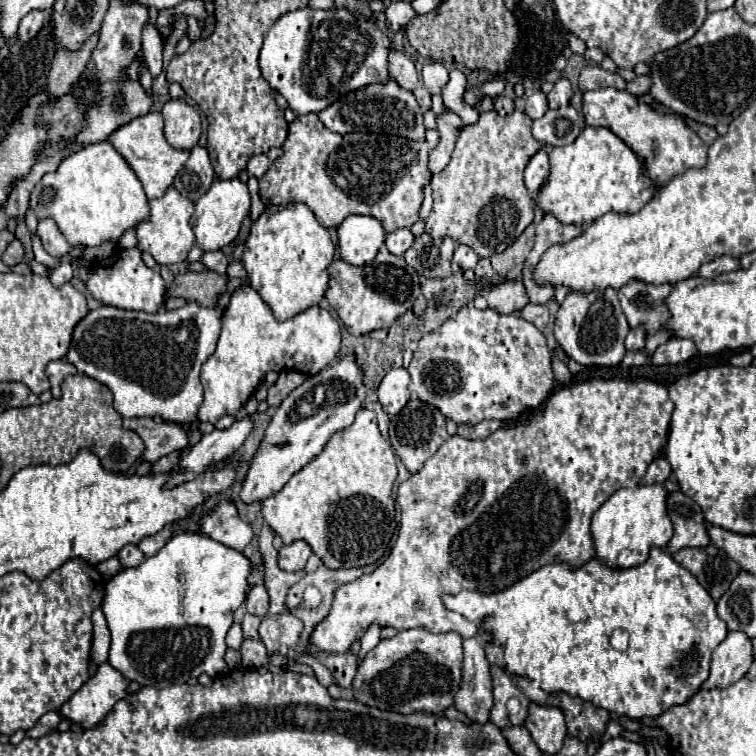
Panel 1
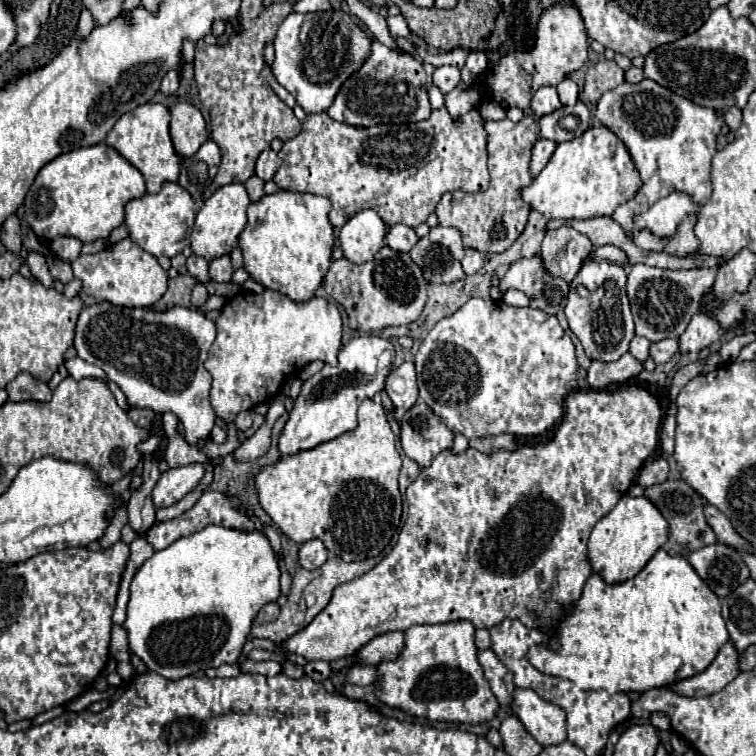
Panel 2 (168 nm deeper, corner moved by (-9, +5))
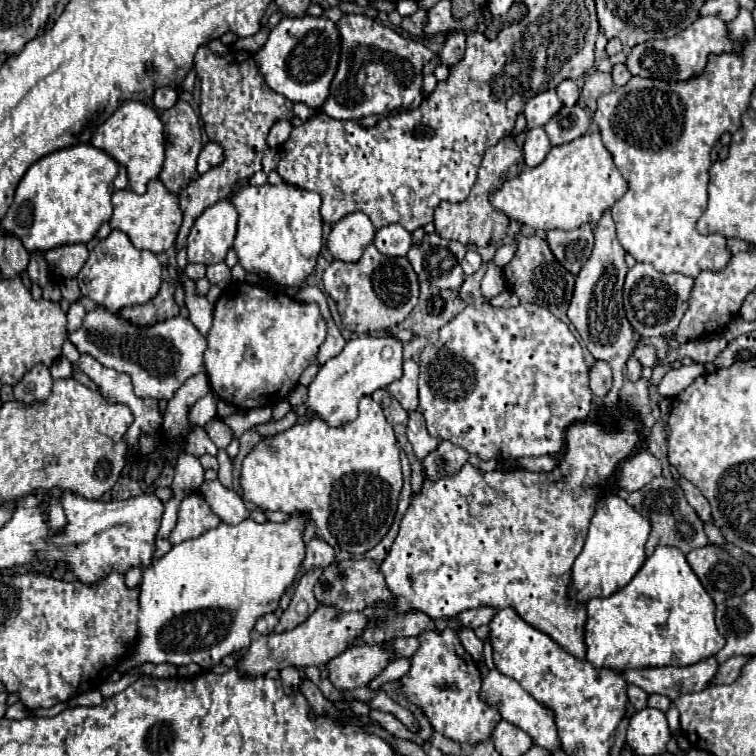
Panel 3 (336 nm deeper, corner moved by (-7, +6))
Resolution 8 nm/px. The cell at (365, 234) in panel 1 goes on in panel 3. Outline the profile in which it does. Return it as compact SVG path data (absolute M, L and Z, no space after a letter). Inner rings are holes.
M354 212L344 216L332 226L328 236L328 250L336 260L358 262L360 254L368 244L372 244L376 228L364 212Z

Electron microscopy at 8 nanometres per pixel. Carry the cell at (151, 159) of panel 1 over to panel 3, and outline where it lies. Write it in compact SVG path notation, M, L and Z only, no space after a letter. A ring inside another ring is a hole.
M124 102L112 118L108 118L102 126L98 126L96 134L92 136L92 146L104 150L110 154L116 162L120 162L128 170L128 182L130 190L136 194L146 192L146 184L150 180L156 180L162 172L164 164L164 124L160 120L160 114L154 106L146 102Z

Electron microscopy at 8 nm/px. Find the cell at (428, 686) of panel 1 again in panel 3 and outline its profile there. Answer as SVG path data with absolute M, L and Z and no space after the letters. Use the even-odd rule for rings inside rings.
M476 608L460 612L454 618L446 620L446 626L424 630L416 638L420 642L416 654L410 658L410 670L400 678L402 692L406 700L426 714L430 724L436 732L444 734L446 738L452 738L456 742L468 742L476 744L486 738L490 738L496 724L502 720L500 712L484 702L480 698L480 686L482 686L482 674L478 664L470 658L470 654L462 648L462 642L458 638L458 632L462 628L476 630L482 624L488 624L494 616L494 610L488 608Z

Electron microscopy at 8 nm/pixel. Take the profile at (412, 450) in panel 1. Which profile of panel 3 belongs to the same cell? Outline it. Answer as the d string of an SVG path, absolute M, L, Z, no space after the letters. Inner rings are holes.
M420 410L410 412L406 436L408 436L408 440L410 440L412 448L414 448L414 454L418 456L420 462L422 462L432 450L436 450L438 444L440 444L440 438L438 438L438 436L430 436L430 434L428 434Z

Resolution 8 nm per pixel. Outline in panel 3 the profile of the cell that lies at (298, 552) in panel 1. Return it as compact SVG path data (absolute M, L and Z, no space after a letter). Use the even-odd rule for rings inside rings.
M312 538L312 540L306 544L306 558L304 558L302 566L304 566L306 570L316 568L316 566L326 568L326 566L332 564L332 560L334 560L334 548L328 546L328 544L326 544L324 540L320 540L320 538Z

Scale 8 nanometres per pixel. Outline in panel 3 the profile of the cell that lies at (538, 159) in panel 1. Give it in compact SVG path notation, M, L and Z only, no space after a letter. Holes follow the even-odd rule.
M530 128L528 136L526 136L526 142L522 146L526 166L534 168L534 166L542 164L546 154L550 152L550 148L552 148L552 144L550 144L544 128Z

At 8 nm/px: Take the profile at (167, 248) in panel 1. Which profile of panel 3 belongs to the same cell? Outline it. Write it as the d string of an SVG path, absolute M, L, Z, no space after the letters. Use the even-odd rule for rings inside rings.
M160 180L148 182L146 194L136 194L132 190L118 190L112 196L114 214L110 218L110 226L128 234L130 242L138 250L150 250L154 254L162 254L174 246L178 230L182 226L182 210L178 204L178 196L170 192Z

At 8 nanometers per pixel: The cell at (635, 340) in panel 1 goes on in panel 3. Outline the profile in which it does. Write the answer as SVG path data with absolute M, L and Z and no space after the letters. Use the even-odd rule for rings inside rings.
M630 356L628 362L626 362L626 378L628 380L638 380L640 378L640 372L642 372L642 364L638 362L638 358Z

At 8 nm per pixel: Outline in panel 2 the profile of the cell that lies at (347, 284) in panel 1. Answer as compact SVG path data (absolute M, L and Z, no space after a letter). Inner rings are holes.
M382 247L372 261L362 265L354 265L344 257L332 261L324 277L324 289L344 307L350 327L364 333L382 331L390 325L408 325L420 317L426 303L426 281L422 269L408 253L398 253L390 247Z

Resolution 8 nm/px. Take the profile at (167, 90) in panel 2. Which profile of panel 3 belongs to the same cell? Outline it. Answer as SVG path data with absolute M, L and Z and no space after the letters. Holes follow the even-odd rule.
M160 86L156 92L154 92L154 106L158 110L168 110L172 108L174 104L178 102L178 92L170 86Z

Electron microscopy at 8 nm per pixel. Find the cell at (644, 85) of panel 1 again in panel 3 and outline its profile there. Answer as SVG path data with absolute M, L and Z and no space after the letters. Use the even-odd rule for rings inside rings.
M616 64L614 70L612 70L612 78L614 78L616 86L624 86L632 78L632 74L630 74L630 70L624 64Z

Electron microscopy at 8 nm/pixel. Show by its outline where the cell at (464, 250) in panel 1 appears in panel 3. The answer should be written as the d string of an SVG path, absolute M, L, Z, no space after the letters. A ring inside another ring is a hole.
M468 250L464 262L462 262L462 270L466 276L470 276L470 270L478 270L480 268L480 254L476 250Z

